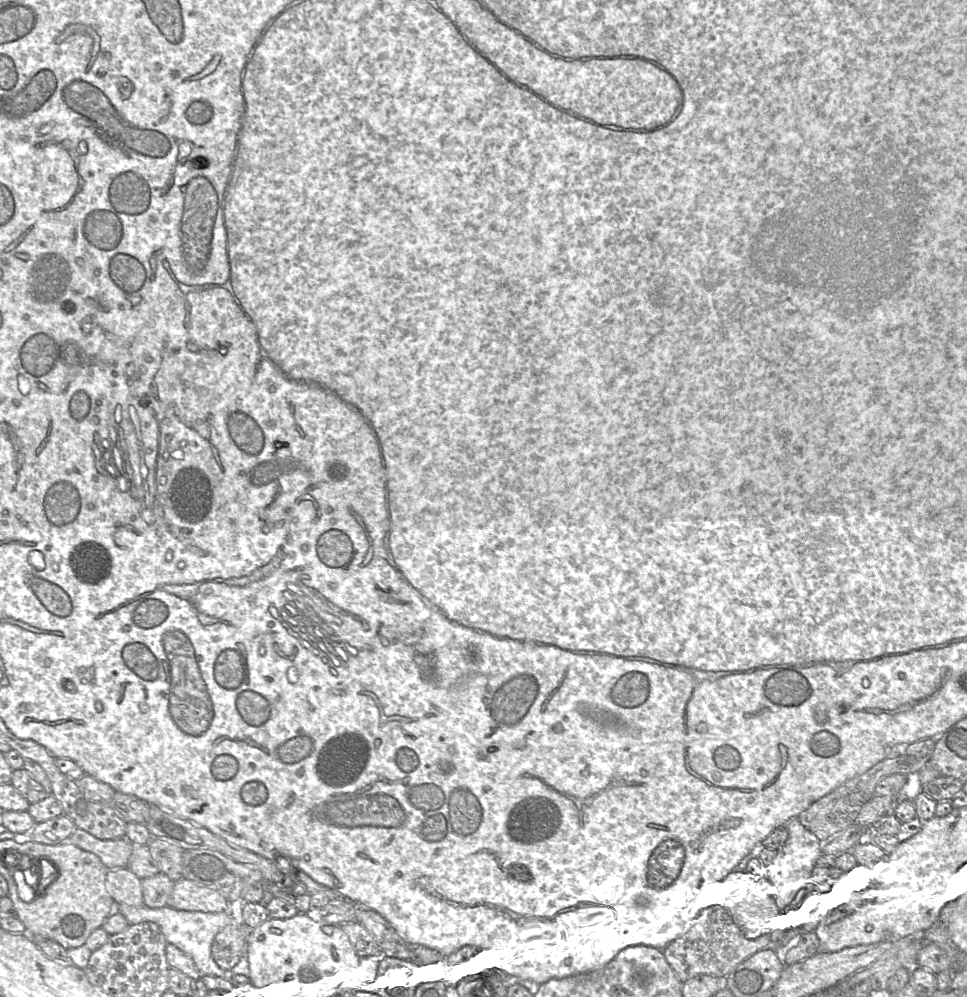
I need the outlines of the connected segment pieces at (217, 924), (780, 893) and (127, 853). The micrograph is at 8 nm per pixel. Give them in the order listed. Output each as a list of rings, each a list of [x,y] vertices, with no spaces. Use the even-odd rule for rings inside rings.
[[[116,902],[114,911],[121,913],[127,920],[128,925],[143,922],[153,922],[157,924],[166,941],[190,957],[200,971],[202,977],[220,978],[225,981],[236,981],[240,977],[249,977],[248,944],[246,946],[246,952],[243,954],[239,963],[230,971],[224,971],[219,968],[214,962],[211,952],[214,938],[224,927],[237,921],[237,912],[181,912],[169,906],[151,909],[144,905],[135,907],[125,904],[116,904]]]
[[[798,818],[788,821],[785,828],[788,831],[788,839],[783,851],[775,856],[772,867],[765,873],[765,877],[776,890],[778,911],[789,904],[800,892],[810,887],[811,877],[822,854],[818,838],[807,830]]]
[[[76,828],[66,841],[97,855],[108,870],[127,867],[134,845],[125,837],[102,840],[89,832]]]

